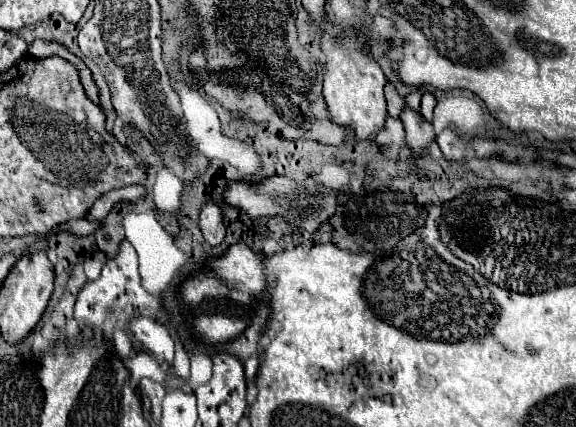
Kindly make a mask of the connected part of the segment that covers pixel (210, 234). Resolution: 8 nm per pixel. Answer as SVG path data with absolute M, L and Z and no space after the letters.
M206 203L200 213L200 229L204 239L210 245L220 245L224 241L224 223L222 223L222 209L216 203Z

